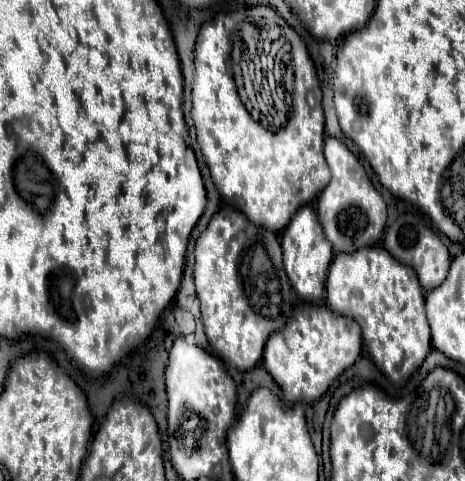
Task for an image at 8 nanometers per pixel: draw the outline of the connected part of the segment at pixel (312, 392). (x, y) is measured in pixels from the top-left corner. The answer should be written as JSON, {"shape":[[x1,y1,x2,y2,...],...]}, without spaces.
{"shape":[[303,303,287,325,273,333,265,345,263,363,281,387,285,405,317,401,327,387,361,355,361,329,355,319,333,313,327,305]]}

